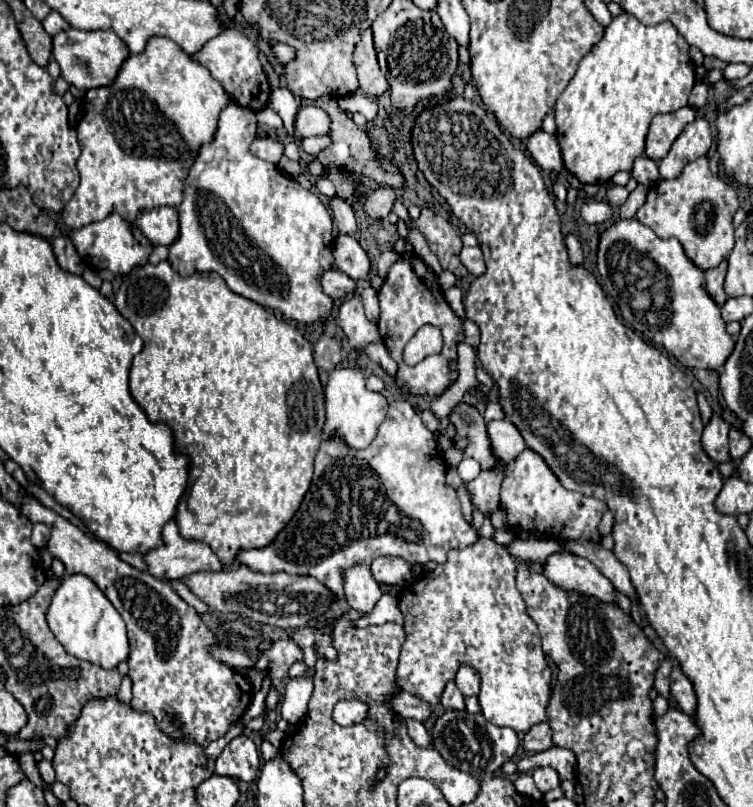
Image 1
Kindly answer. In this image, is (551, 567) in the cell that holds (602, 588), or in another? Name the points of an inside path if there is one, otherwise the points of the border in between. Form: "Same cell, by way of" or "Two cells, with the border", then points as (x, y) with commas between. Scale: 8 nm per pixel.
Same cell, by way of (597, 581)

